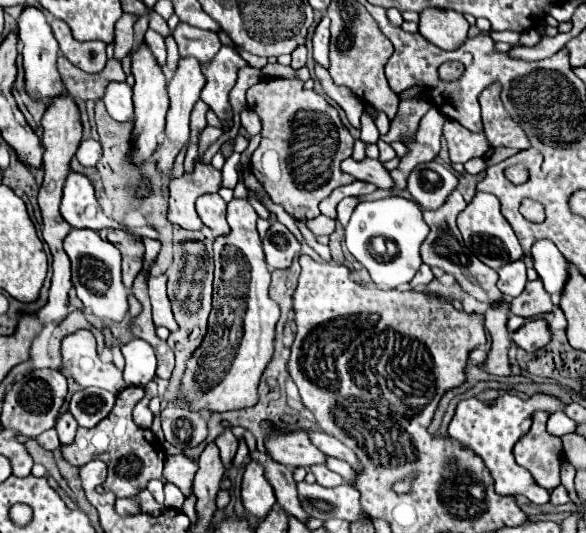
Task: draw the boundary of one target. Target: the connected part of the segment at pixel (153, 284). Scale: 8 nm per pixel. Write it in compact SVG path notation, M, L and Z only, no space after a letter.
M165 274L149 276L149 280L147 280L149 300L151 300L151 306L153 306L153 322L155 322L155 326L165 326L171 332L175 332L175 328L179 328L179 326L177 326L177 322L173 318L171 304L169 304L167 292L165 292L165 284L167 284Z

